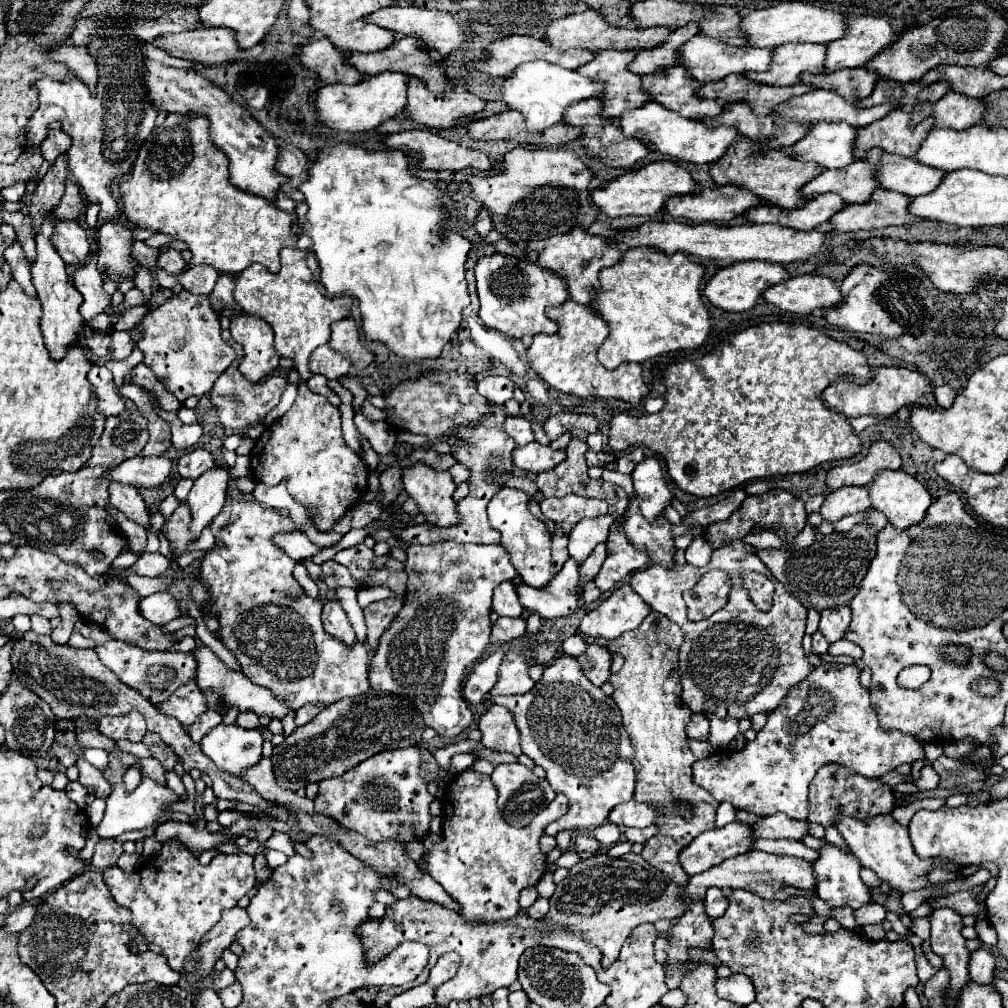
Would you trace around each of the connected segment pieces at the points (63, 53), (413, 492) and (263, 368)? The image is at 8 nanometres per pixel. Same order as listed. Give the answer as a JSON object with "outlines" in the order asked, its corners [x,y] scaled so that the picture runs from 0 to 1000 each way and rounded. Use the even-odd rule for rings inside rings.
{"outlines":[[[[63,44],[59,48],[53,48],[49,56],[55,62],[66,63],[68,69],[88,85],[88,89],[94,89],[94,83],[96,83],[96,65],[94,65],[94,60],[88,56],[84,46],[76,48],[72,44]]],[[[412,458],[410,462],[400,466],[400,482],[402,482],[402,488],[416,500],[424,518],[432,522],[449,522],[455,518],[455,510],[447,494],[447,490],[451,488],[451,478],[445,468],[434,468],[428,462],[422,462],[420,458]]],[[[239,310],[229,315],[227,327],[231,337],[241,343],[237,367],[245,377],[257,379],[275,367],[277,351],[271,343],[271,325],[263,317]]]]}

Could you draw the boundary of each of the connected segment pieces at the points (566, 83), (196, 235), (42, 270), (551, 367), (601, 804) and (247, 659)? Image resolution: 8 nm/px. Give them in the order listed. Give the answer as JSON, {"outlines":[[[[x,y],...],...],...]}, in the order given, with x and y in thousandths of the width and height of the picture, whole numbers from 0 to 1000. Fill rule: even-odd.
{"outlines":[[[[539,60],[517,63],[507,77],[499,81],[499,99],[507,109],[515,109],[523,119],[525,131],[537,131],[559,119],[561,109],[568,101],[576,101],[580,97],[596,95],[600,89],[600,81],[592,81],[576,75],[572,69],[563,69],[553,63],[545,63]]],[[[168,113],[166,119],[164,119],[160,125],[152,127],[152,131],[148,133],[148,137],[142,141],[142,145],[140,145],[140,149],[138,149],[138,155],[136,155],[136,159],[134,159],[134,167],[132,167],[130,175],[128,175],[124,181],[118,183],[118,188],[120,188],[120,194],[122,194],[124,212],[126,212],[126,216],[128,216],[132,222],[136,222],[136,224],[140,224],[140,226],[150,226],[150,228],[154,228],[154,230],[162,230],[162,232],[176,234],[178,238],[182,238],[182,240],[188,242],[188,248],[191,250],[189,264],[191,264],[191,262],[207,262],[207,264],[211,264],[213,268],[217,268],[217,270],[221,270],[221,272],[237,272],[237,270],[241,270],[245,264],[249,264],[251,260],[257,260],[257,262],[261,262],[267,270],[275,270],[275,268],[277,268],[277,250],[279,250],[279,246],[283,246],[283,244],[295,244],[295,232],[293,232],[291,226],[289,226],[289,224],[295,220],[295,214],[293,214],[293,212],[287,212],[287,210],[281,210],[281,208],[277,208],[271,200],[267,200],[267,198],[263,198],[263,196],[259,196],[259,194],[251,194],[249,190],[241,190],[239,187],[235,187],[235,185],[231,185],[231,183],[227,181],[227,159],[225,159],[225,155],[211,143],[211,139],[207,137],[207,117],[197,115],[197,113]]],[[[49,210],[39,232],[35,234],[37,240],[37,256],[31,262],[31,274],[33,274],[33,284],[37,288],[37,294],[43,304],[43,313],[41,313],[41,329],[45,333],[45,341],[51,349],[53,355],[61,355],[68,343],[68,339],[74,339],[78,335],[78,327],[82,323],[82,315],[78,312],[78,304],[82,300],[80,292],[76,286],[70,282],[66,274],[66,264],[63,256],[57,252],[55,244],[51,242],[51,232],[55,228],[55,214]]],[[[561,298],[557,304],[545,304],[541,308],[545,315],[555,321],[553,331],[531,331],[529,341],[525,343],[525,361],[527,365],[551,387],[568,391],[574,395],[594,393],[594,395],[614,395],[628,403],[634,403],[636,397],[644,391],[644,383],[638,377],[638,365],[632,359],[616,361],[610,367],[602,367],[592,357],[592,347],[604,333],[604,323],[584,302],[572,302]]],[[[557,647],[539,667],[537,675],[531,679],[529,685],[517,690],[493,690],[487,692],[489,698],[497,698],[505,702],[511,710],[515,728],[517,728],[517,742],[533,760],[543,766],[543,776],[549,780],[551,786],[559,786],[564,792],[564,804],[561,810],[551,813],[541,821],[541,827],[553,829],[559,823],[572,821],[584,823],[596,819],[604,804],[614,800],[616,796],[624,796],[628,790],[628,738],[624,736],[624,728],[616,716],[616,706],[612,704],[608,692],[600,690],[596,683],[588,681],[580,669],[576,669],[576,661],[570,651]]],[[[225,496],[219,504],[219,510],[211,514],[209,528],[213,532],[213,540],[203,548],[195,565],[195,573],[207,589],[203,607],[217,617],[215,633],[235,653],[241,669],[253,679],[269,683],[271,688],[283,694],[283,698],[287,698],[291,704],[297,704],[307,696],[330,698],[346,690],[362,688],[366,685],[366,647],[362,639],[352,637],[350,641],[344,641],[320,625],[318,595],[305,593],[301,583],[291,573],[291,563],[295,558],[271,538],[273,530],[299,528],[289,512],[271,504],[263,504],[253,496]]]]}

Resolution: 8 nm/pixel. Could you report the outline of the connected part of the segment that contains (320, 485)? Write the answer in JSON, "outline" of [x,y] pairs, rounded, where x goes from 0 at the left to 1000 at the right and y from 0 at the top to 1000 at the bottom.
{"outline":[[[301,377],[295,385],[295,395],[285,411],[281,411],[275,419],[263,425],[259,435],[253,438],[249,446],[249,468],[255,476],[259,476],[265,482],[273,482],[277,478],[285,480],[287,490],[299,498],[301,502],[311,502],[316,506],[313,522],[316,526],[328,526],[336,512],[340,512],[354,496],[358,496],[364,490],[364,462],[340,437],[338,431],[338,409],[334,403],[330,403],[320,391],[311,389],[305,379]]]}

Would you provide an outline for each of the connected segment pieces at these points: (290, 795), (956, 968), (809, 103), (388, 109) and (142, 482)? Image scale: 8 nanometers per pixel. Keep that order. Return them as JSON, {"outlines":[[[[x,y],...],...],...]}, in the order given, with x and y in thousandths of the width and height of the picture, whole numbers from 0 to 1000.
{"outlines":[[[[261,752],[261,756],[257,760],[247,762],[241,768],[247,778],[251,778],[251,782],[259,788],[259,792],[267,798],[275,798],[275,800],[285,800],[293,806],[305,806],[305,808],[314,808],[311,794],[305,790],[295,790],[295,786],[283,784],[279,780],[275,780],[273,768],[271,768],[271,760],[267,752]]],[[[932,901],[924,907],[924,942],[936,950],[943,968],[941,982],[945,982],[945,986],[961,974],[961,942],[953,929],[953,921],[953,909],[943,901]]],[[[807,89],[803,93],[785,97],[777,105],[769,107],[769,113],[787,117],[791,121],[840,121],[844,125],[862,125],[868,119],[878,117],[884,109],[892,107],[890,103],[874,103],[864,107],[852,107],[848,103],[838,101],[828,89]]],[[[378,71],[374,75],[362,77],[356,83],[326,83],[314,91],[314,113],[318,121],[330,129],[338,131],[360,131],[378,125],[382,119],[396,115],[404,101],[404,79],[406,75],[396,71]]],[[[134,452],[110,466],[112,476],[130,480],[134,484],[152,484],[158,482],[170,468],[170,456],[160,452]]]]}

